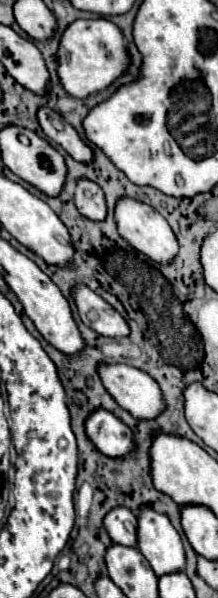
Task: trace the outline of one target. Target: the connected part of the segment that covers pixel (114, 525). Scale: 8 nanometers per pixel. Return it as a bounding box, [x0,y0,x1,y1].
[104,506,136,546]

